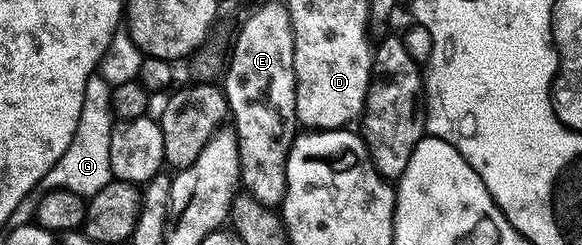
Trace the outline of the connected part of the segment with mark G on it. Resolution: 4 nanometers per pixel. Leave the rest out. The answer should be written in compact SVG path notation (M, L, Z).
M98 72L90 76L83 93L82 112L70 147L59 158L58 163L42 178L41 191L66 189L85 198L92 197L113 181L110 168L110 136L116 123L112 108L113 87Z

